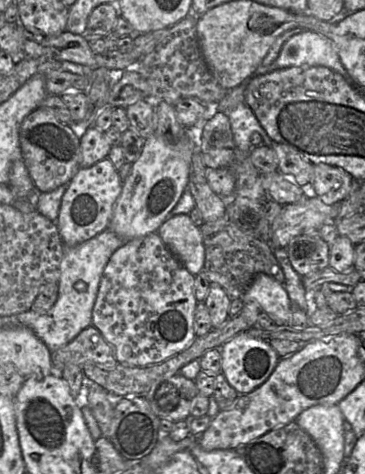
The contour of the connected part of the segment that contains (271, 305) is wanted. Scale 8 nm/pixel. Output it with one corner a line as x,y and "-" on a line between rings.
266,274
257,275
242,295
243,300
254,300
276,325
290,324
292,303
283,284

